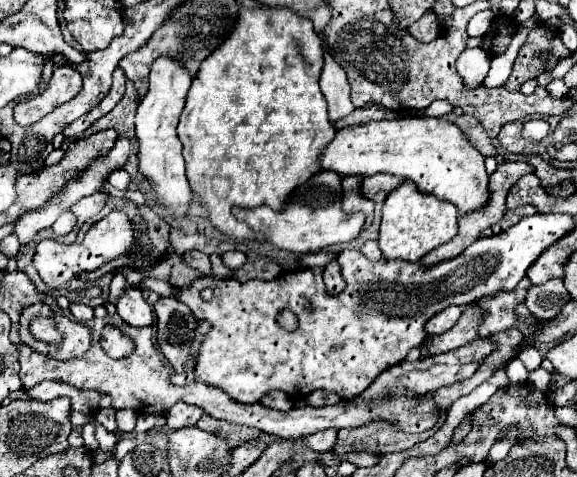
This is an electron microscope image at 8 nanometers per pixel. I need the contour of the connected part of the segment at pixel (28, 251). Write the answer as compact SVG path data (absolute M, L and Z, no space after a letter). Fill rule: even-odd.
M32 240L30 244L26 244L26 246L20 246L20 252L16 256L16 260L18 260L18 270L22 270L34 284L36 284L36 288L40 290L40 292L44 292L46 290L46 294L50 294L50 290L44 286L44 282L38 278L38 272L36 272L36 268L34 268L34 264L32 264L32 257L34 256L34 246L36 246L38 242L36 240Z

